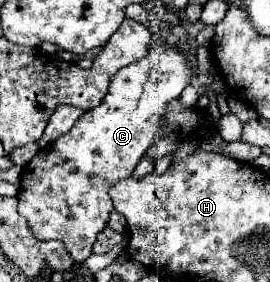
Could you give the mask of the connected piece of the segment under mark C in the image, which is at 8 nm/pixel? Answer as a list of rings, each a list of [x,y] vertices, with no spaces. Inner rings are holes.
[[[154,44],[144,60],[138,60],[122,68],[108,88],[104,100],[84,112],[70,132],[60,136],[56,142],[40,148],[36,156],[22,168],[20,192],[18,192],[18,212],[28,220],[32,232],[40,240],[60,240],[68,248],[74,262],[84,262],[92,254],[96,236],[106,228],[108,216],[114,210],[108,190],[112,184],[130,176],[142,154],[156,142],[160,130],[160,116],[164,108],[176,100],[182,90],[190,84],[190,64],[178,50]]]

